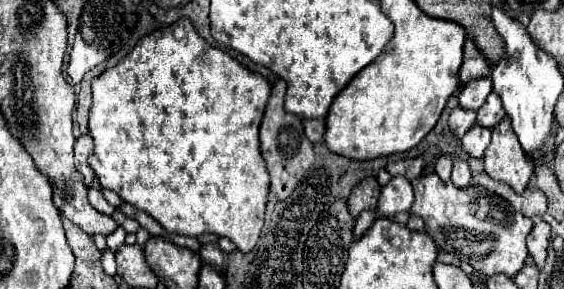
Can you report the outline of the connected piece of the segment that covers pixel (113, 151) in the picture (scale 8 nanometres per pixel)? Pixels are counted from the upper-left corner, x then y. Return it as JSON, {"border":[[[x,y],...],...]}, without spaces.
{"border":[[[179,19],[169,27],[163,27],[151,35],[145,35],[125,59],[121,59],[115,67],[103,71],[101,75],[97,75],[93,79],[93,103],[89,109],[91,137],[93,137],[91,167],[93,167],[101,187],[115,191],[123,201],[149,213],[169,233],[179,233],[179,235],[187,235],[187,237],[199,237],[203,233],[213,233],[213,235],[231,239],[239,251],[249,253],[259,241],[259,235],[263,229],[267,193],[269,193],[269,173],[267,173],[265,161],[259,153],[259,123],[261,123],[267,99],[271,95],[271,88],[271,83],[263,75],[251,73],[249,69],[239,65],[229,53],[215,49],[207,41],[203,41],[203,37],[199,37],[195,33],[189,19]]]}

